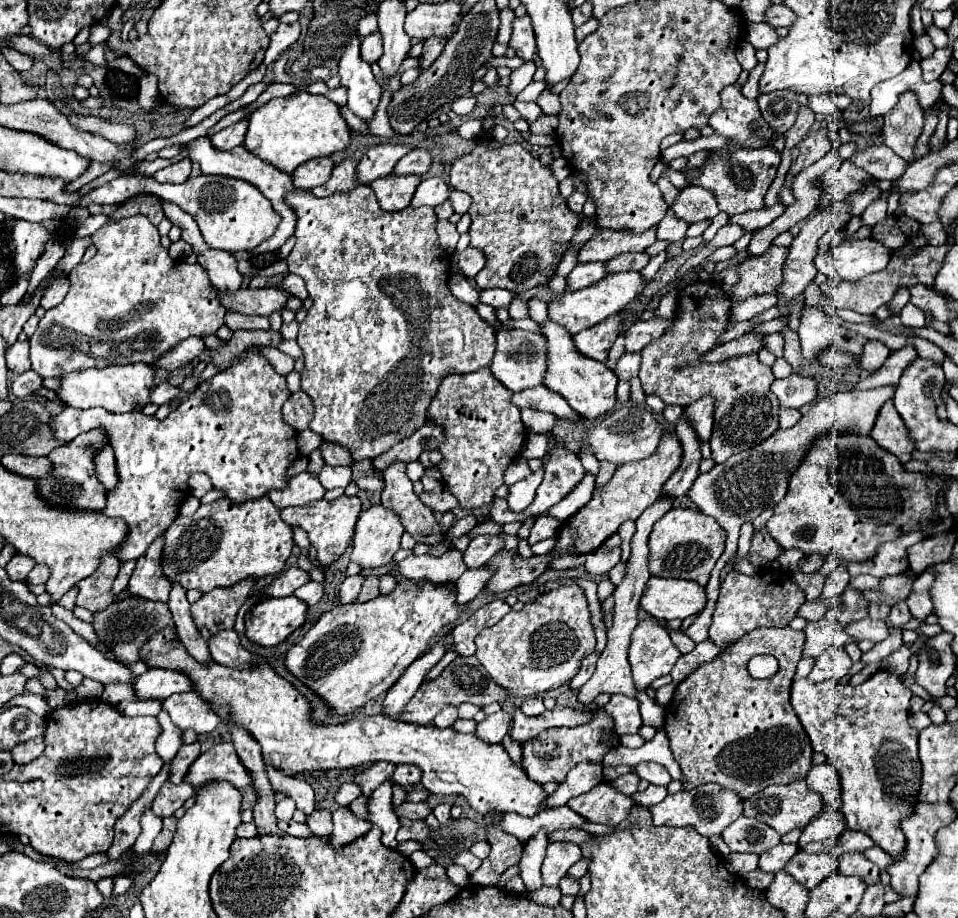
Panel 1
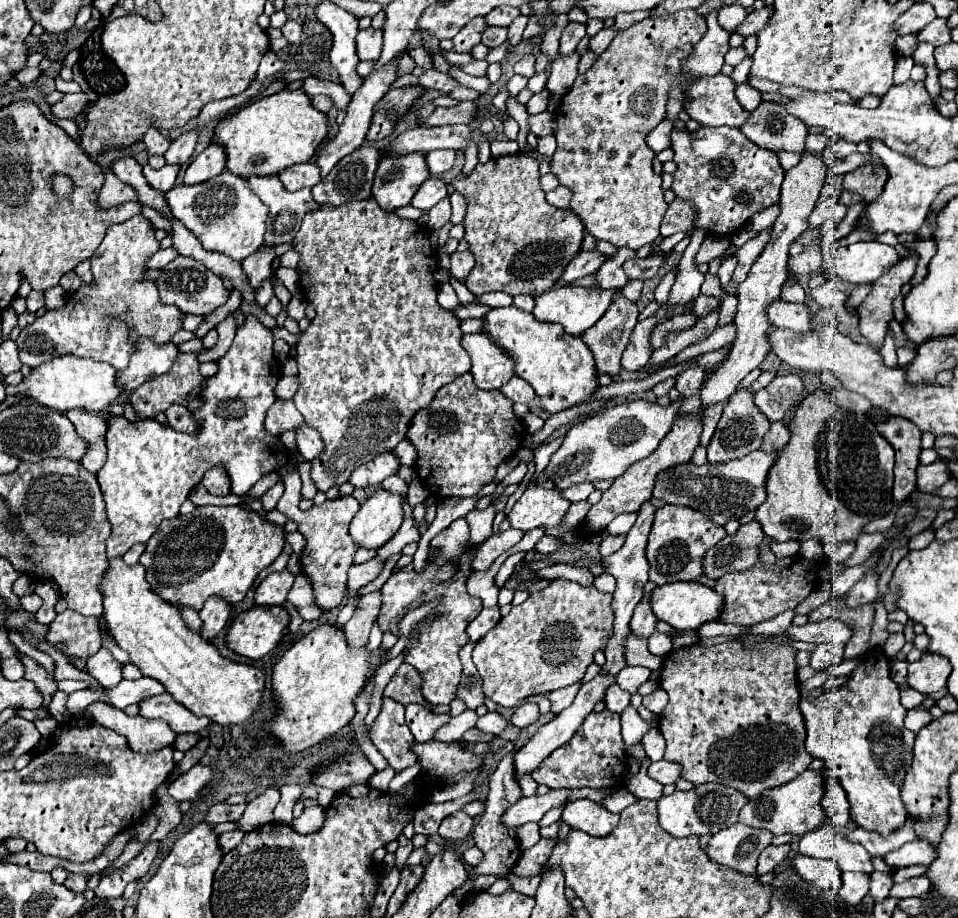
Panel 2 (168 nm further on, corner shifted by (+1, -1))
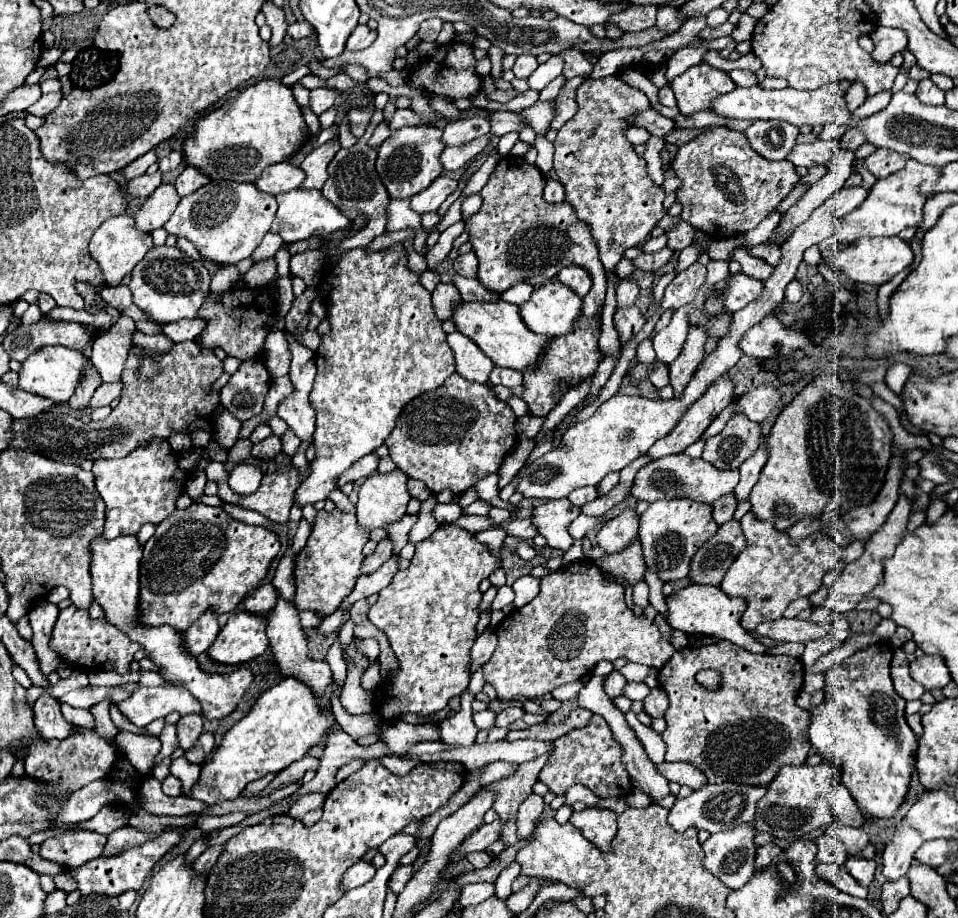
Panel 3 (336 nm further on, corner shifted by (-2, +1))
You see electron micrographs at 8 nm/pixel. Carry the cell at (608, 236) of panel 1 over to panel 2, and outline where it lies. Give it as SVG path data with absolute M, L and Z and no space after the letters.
M582 250L582 252L566 266L566 270L564 270L564 274L560 276L560 280L570 284L570 282L574 282L574 280L578 280L578 278L582 278L582 276L594 274L604 260L606 260L606 256L600 254L600 252L584 252L584 250Z

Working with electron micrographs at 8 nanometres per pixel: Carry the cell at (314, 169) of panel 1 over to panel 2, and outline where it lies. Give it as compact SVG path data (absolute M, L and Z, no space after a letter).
M304 162L304 164L294 164L282 172L276 174L282 182L282 186L288 192L296 192L300 188L312 188L320 182L320 168L316 168L316 164L312 162Z

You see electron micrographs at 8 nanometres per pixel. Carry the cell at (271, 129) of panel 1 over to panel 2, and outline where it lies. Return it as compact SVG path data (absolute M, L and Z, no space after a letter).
M280 90L220 120L214 128L212 142L224 148L228 172L240 178L250 178L276 174L292 164L308 162L326 134L326 114L318 112L310 104L310 96L306 96L302 90Z

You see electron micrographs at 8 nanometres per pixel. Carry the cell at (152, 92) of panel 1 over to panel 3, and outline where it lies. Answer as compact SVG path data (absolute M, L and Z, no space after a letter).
M149 150L147 154L139 156L135 162L131 162L129 166L125 166L125 178L131 180L131 178L135 178L135 176L145 174L147 168L149 168L153 162L157 162L157 152L155 152L155 150Z

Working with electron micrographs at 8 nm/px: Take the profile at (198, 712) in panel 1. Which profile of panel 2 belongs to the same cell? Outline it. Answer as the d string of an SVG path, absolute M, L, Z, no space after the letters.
M166 692L160 696L150 696L138 702L140 716L148 720L164 720L170 724L170 728L178 734L182 732L200 732L204 730L210 720L204 716L192 714L188 708L184 708L180 702L176 702Z

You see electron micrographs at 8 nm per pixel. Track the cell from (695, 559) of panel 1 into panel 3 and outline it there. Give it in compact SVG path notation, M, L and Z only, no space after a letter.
M687 498L657 500L649 504L639 524L639 536L647 568L655 570L663 582L687 578L695 550L699 550L699 546L703 546L711 536L715 536L717 528L719 526L713 520L713 508L707 504L699 504Z

